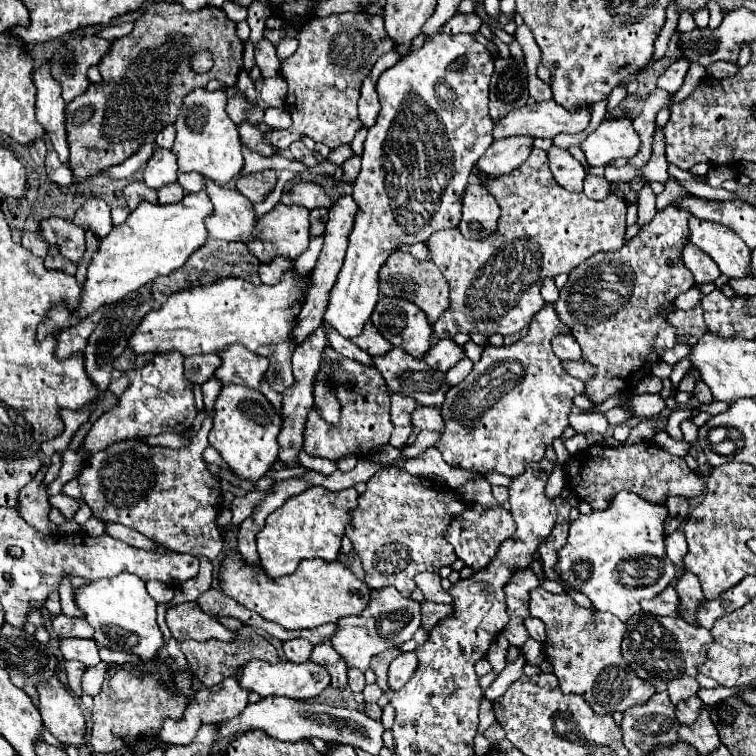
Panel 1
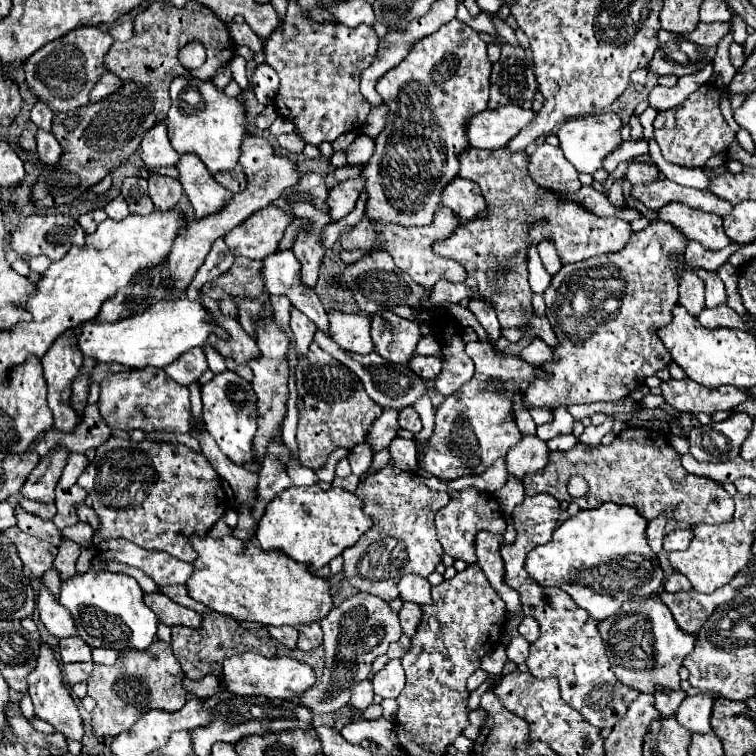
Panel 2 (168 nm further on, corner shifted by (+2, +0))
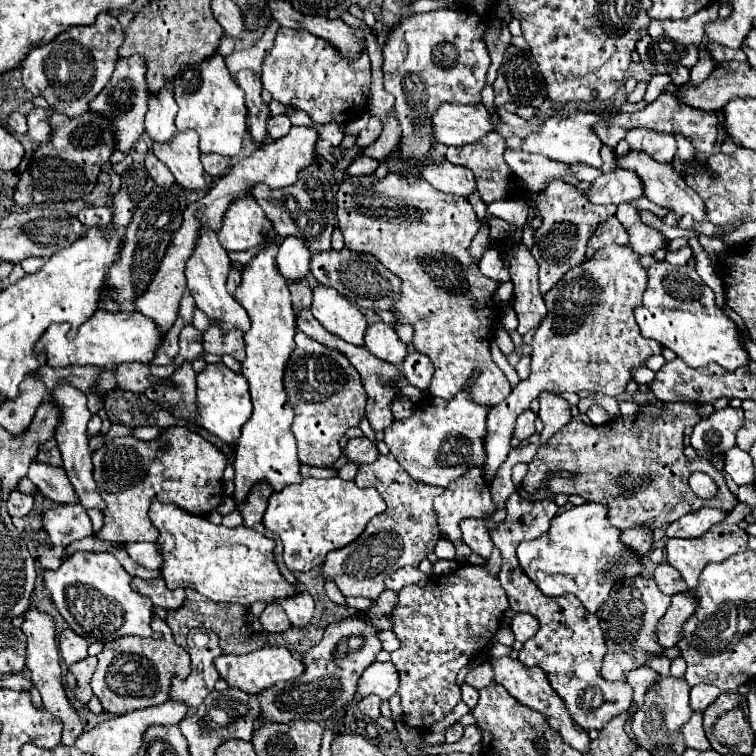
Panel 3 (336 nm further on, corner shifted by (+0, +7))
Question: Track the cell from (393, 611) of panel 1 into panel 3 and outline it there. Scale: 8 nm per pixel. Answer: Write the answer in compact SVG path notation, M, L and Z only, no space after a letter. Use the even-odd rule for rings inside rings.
M356 611L354 615L330 623L322 641L304 655L306 671L298 679L276 683L260 693L262 719L258 725L266 721L290 723L294 719L324 723L338 709L348 705L356 695L356 685L362 671L366 671L366 667L370 667L370 663L374 663L376 655L382 651L382 643L376 633L378 629L366 619L366 611Z

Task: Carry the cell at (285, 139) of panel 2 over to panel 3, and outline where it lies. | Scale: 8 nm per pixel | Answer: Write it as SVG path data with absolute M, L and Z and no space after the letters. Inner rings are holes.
M278 115L278 117L268 119L268 133L272 139L284 137L290 131L290 127L292 127L292 123L290 123L288 115Z

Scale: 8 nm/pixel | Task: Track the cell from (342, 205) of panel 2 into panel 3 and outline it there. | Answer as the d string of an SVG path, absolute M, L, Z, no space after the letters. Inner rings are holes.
M360 155L354 159L354 163L346 169L346 175L348 177L364 177L364 175L370 175L374 173L378 167L378 161L372 159L372 157L366 157L366 155Z

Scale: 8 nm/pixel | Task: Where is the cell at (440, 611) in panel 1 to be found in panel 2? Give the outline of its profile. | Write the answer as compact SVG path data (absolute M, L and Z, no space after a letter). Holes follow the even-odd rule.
M404 602L398 612L398 618L400 618L402 632L412 638L412 634L416 634L416 626L420 622L420 606L416 606L412 602Z

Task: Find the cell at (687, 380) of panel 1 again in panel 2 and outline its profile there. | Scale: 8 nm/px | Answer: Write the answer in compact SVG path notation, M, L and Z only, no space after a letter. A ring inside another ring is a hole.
M690 378L684 380L666 380L660 384L664 400L680 410L680 412L704 412L712 414L718 410L732 410L734 406L752 398L752 392L737 389L734 386L723 385L717 389L708 389L692 382Z

